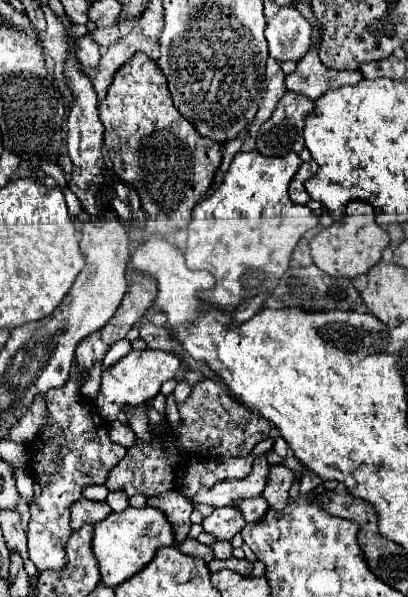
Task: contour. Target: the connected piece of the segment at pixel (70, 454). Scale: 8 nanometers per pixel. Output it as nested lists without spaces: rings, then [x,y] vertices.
[[[73,365],[69,381],[43,395],[47,405],[47,423],[29,445],[29,471],[41,485],[41,495],[33,499],[31,521],[27,527],[29,559],[39,571],[65,567],[65,543],[71,537],[69,509],[83,495],[87,485],[103,485],[111,469],[125,457],[127,449],[113,443],[107,433],[107,423],[97,415],[97,409],[81,395],[83,375]]]

